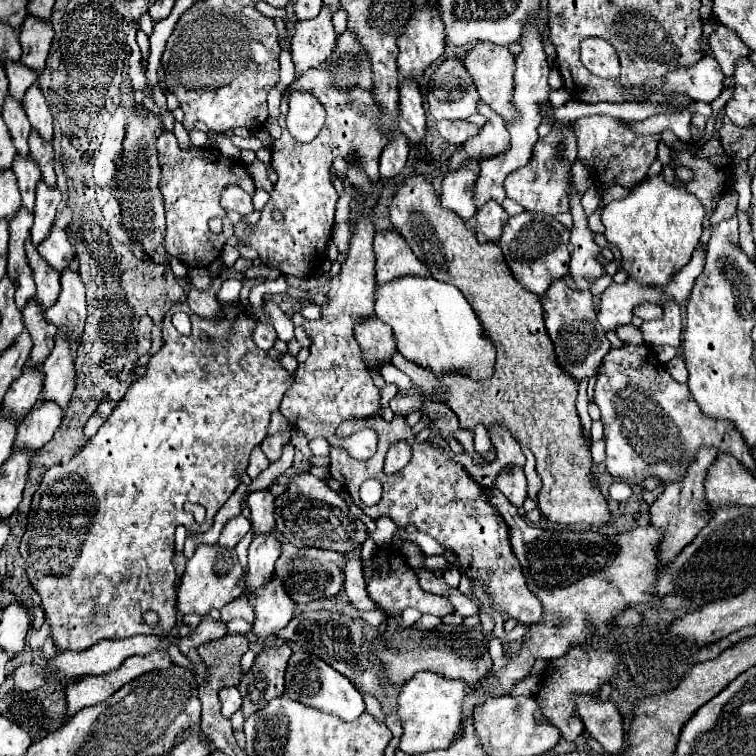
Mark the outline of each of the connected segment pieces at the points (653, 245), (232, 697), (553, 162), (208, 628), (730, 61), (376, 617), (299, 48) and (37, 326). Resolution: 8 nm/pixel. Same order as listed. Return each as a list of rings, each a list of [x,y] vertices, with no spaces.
[[[652,176],[636,184],[622,200],[612,200],[604,212],[604,238],[622,252],[622,270],[646,284],[668,284],[672,276],[688,264],[702,236],[704,206],[684,186],[674,186],[664,176]]]
[[[236,686],[222,688],[218,692],[218,698],[220,698],[220,704],[222,704],[222,710],[220,712],[222,712],[224,718],[230,718],[242,706],[242,696],[240,696],[240,692],[238,692]]]
[[[556,122],[552,126],[552,132],[546,138],[538,138],[536,148],[534,148],[534,168],[532,166],[524,166],[516,172],[512,172],[504,184],[506,188],[506,196],[512,198],[514,202],[518,202],[520,206],[524,206],[524,210],[532,210],[532,212],[544,212],[550,216],[556,216],[560,212],[568,212],[570,210],[570,200],[568,200],[568,192],[570,192],[570,166],[576,160],[576,134],[572,130],[572,124],[562,124]]]
[[[206,616],[190,636],[178,640],[178,648],[182,654],[186,654],[190,648],[198,648],[204,642],[218,640],[224,634],[226,634],[226,624],[222,620],[214,620],[212,616]]]
[[[718,26],[718,30],[712,34],[710,48],[712,48],[712,56],[718,60],[726,76],[734,74],[734,64],[738,58],[750,54],[748,46],[726,26]]]
[[[372,610],[372,612],[358,612],[360,614],[360,618],[366,622],[366,624],[370,624],[370,626],[378,626],[380,622],[384,622],[386,620],[386,614],[382,612],[382,610]]]
[[[322,6],[322,12],[312,20],[296,22],[296,32],[292,36],[292,60],[296,74],[300,76],[316,64],[324,64],[328,52],[336,44],[336,30],[332,26],[332,10]]]
[[[36,296],[32,300],[28,300],[22,314],[24,314],[24,326],[30,332],[32,342],[34,342],[32,352],[30,352],[30,364],[40,366],[40,364],[44,364],[46,356],[54,348],[54,336],[56,336],[58,328],[44,318],[44,312],[40,310]]]

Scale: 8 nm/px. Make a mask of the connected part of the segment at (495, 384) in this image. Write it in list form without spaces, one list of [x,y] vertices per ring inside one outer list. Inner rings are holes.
[[[410,176],[404,182],[396,186],[396,196],[390,202],[390,222],[394,228],[404,236],[412,252],[420,258],[420,262],[432,272],[432,278],[450,282],[466,296],[470,306],[474,308],[478,320],[484,326],[484,334],[492,340],[496,348],[496,364],[494,364],[494,376],[490,380],[472,380],[470,376],[464,376],[460,372],[446,372],[440,376],[440,386],[434,388],[430,400],[440,400],[458,416],[458,422],[466,430],[474,430],[478,422],[484,426],[490,426],[494,422],[506,426],[512,436],[522,444],[528,446],[536,456],[536,472],[542,478],[542,490],[538,494],[538,506],[542,514],[558,524],[606,524],[610,522],[610,512],[604,496],[596,488],[596,482],[590,474],[590,446],[588,440],[582,434],[580,418],[576,412],[576,396],[578,396],[578,384],[562,372],[562,368],[556,364],[552,342],[544,328],[544,310],[542,302],[536,294],[524,292],[516,278],[508,272],[508,266],[504,264],[504,256],[500,252],[500,246],[480,244],[476,240],[476,232],[468,228],[466,222],[462,222],[460,216],[456,216],[452,210],[446,210],[440,204],[440,198],[434,192],[432,180],[426,176]]]

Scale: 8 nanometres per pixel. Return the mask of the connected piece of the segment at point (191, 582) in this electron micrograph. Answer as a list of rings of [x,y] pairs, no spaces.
[[[198,544],[194,556],[186,564],[186,572],[184,572],[180,588],[176,592],[178,610],[182,612],[182,616],[190,616],[194,612],[200,616],[206,616],[212,608],[222,608],[228,602],[242,596],[244,590],[246,590],[244,570],[238,562],[236,550],[224,548],[218,544],[212,544],[212,546],[210,544]]]

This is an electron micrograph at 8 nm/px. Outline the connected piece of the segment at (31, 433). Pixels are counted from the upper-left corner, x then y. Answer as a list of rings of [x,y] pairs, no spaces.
[[[42,400],[18,424],[14,450],[28,448],[32,454],[36,454],[52,438],[52,434],[62,422],[62,416],[64,416],[64,410],[56,402]]]

